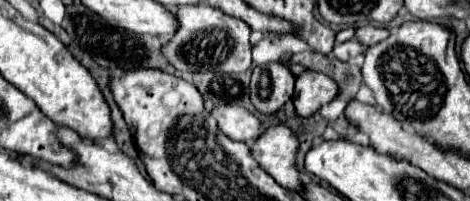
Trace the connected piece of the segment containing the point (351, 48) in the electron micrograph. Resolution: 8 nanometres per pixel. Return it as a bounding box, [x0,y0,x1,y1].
[332,38,366,62]

